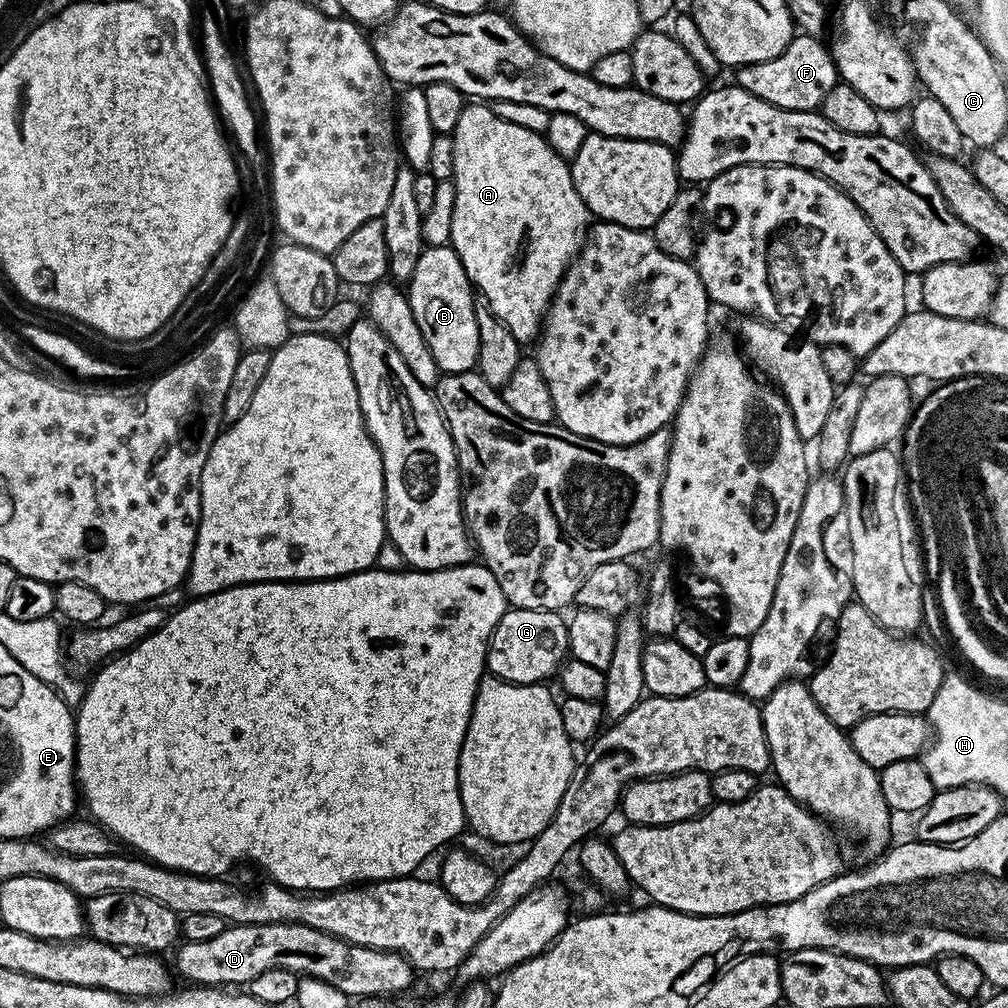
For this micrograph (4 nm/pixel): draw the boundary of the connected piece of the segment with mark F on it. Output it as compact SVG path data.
M807 34L793 35L788 49L778 58L757 64L741 64L735 69L735 83L742 90L762 98L779 108L815 112L823 105L826 94L838 83L836 64L823 39Z

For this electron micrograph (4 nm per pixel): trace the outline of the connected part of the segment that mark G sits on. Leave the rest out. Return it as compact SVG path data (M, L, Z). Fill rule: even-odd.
M509 607L488 641L486 668L511 684L544 684L555 677L569 659L568 620L560 612Z

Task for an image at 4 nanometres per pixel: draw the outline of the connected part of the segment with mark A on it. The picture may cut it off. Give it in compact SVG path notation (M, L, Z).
M484 102L465 103L462 114L458 117L458 126L454 126L450 135L454 146L454 170L451 181L456 186L454 222L450 222L450 234L452 235L450 246L458 254L473 289L479 295L480 292L484 295L481 296L483 303L487 304L489 310L504 323L506 330L510 330L510 334L514 334L514 338L521 342L535 341L539 337L544 314L548 311L548 305L552 302L556 287L559 286L564 271L571 266L576 255L580 253L580 248L584 245L584 239L588 236L590 227L590 213L574 186L569 161L565 157L559 156L548 145L547 139L541 133L526 130L526 126L518 126L514 122L506 122L506 118L498 118L498 114L494 114L492 107Z

